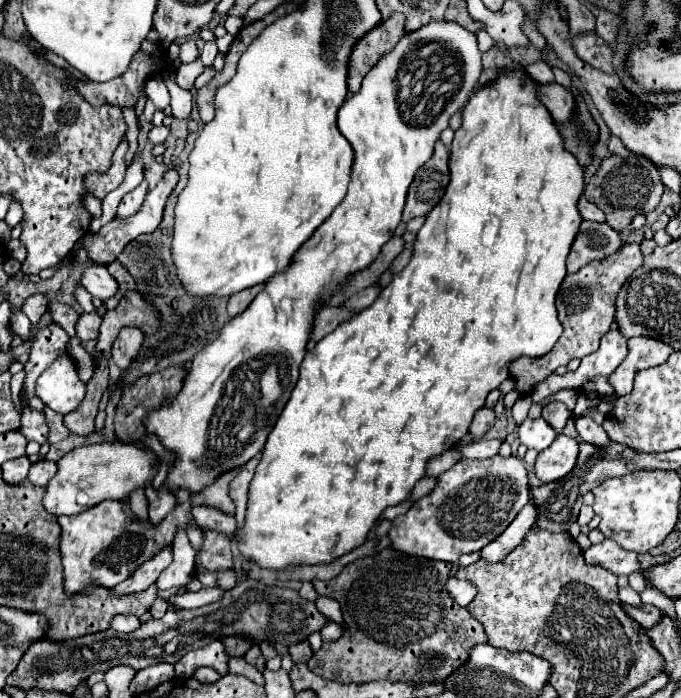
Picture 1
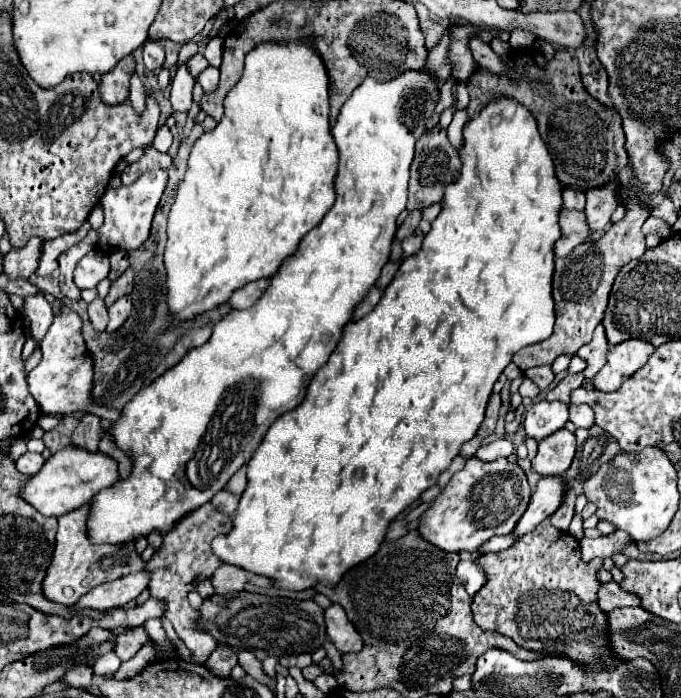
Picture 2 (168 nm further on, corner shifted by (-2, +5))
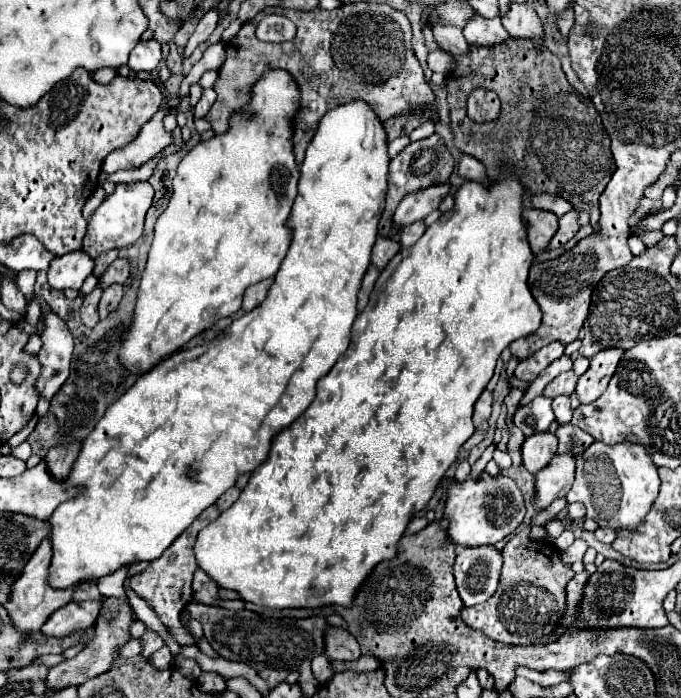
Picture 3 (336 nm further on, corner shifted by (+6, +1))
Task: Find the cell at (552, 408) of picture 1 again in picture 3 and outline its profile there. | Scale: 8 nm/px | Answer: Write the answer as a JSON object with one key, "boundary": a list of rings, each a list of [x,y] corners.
{"boundary":[[[568,371],[568,373],[560,373],[558,377],[554,377],[546,389],[544,389],[544,395],[554,399],[556,395],[572,395],[574,393],[574,387],[576,387],[576,381],[578,377],[574,375],[574,371]]]}

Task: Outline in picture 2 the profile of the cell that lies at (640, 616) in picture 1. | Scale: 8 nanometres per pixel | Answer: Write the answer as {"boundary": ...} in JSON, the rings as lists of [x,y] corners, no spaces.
{"boundary":[[[616,581],[602,583],[598,591],[598,605],[602,611],[614,611],[618,607],[638,607],[636,595],[630,595],[630,591],[622,591],[622,587]]]}

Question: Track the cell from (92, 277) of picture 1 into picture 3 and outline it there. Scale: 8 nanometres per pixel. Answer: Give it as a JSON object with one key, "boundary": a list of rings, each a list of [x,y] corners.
{"boundary":[[[72,251],[54,257],[48,267],[48,283],[56,289],[80,289],[84,279],[92,273],[94,261],[84,251]]]}

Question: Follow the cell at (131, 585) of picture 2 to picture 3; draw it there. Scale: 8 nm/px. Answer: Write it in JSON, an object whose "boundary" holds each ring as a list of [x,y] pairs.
{"boundary":[[[82,601],[82,603],[68,603],[56,609],[48,621],[42,625],[40,633],[46,637],[68,637],[78,629],[92,627],[94,619],[98,617],[100,601]]]}

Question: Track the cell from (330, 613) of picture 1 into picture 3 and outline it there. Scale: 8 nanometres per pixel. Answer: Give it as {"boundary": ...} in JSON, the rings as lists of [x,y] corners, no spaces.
{"boundary":[[[330,627],[326,631],[326,657],[336,661],[356,661],[360,657],[358,641],[346,631],[338,627]]]}

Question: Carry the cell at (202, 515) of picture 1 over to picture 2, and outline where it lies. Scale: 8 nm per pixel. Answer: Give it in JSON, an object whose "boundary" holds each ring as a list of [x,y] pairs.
{"boundary":[[[222,489],[222,491],[218,491],[216,495],[214,495],[214,499],[210,499],[210,503],[214,505],[214,507],[218,507],[218,511],[222,511],[224,515],[234,515],[234,511],[236,511],[236,507],[238,507],[238,497],[236,495],[232,495],[230,491],[226,491],[226,489]]]}

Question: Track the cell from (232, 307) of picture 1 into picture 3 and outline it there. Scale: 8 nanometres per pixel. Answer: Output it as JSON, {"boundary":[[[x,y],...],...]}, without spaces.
{"boundary":[[[270,277],[270,279],[264,279],[262,283],[256,283],[256,285],[248,287],[246,293],[244,293],[242,313],[248,313],[248,311],[252,311],[254,307],[258,307],[258,303],[262,303],[262,301],[266,299],[266,293],[268,293],[270,285],[272,285],[272,277]]]}

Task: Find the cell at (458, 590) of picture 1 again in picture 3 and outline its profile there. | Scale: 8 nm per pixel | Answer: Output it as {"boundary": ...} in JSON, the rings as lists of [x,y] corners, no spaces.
{"boundary":[[[496,545],[464,547],[456,555],[454,577],[456,589],[466,607],[484,603],[498,587],[502,569],[502,553]]]}

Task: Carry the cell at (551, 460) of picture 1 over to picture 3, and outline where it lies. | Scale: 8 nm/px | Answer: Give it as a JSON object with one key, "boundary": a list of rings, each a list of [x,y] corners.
{"boundary":[[[546,431],[546,433],[526,437],[526,441],[522,445],[524,445],[522,447],[524,449],[524,461],[522,463],[530,473],[536,473],[542,467],[546,467],[548,461],[556,455],[558,439],[554,433]]]}

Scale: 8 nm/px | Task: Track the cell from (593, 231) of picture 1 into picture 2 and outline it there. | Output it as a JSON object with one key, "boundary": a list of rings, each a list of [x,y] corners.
{"boundary":[[[564,209],[560,213],[560,227],[562,227],[562,237],[558,239],[554,253],[556,257],[566,257],[574,247],[590,241],[592,233],[586,225],[586,215],[582,211],[568,211]]]}

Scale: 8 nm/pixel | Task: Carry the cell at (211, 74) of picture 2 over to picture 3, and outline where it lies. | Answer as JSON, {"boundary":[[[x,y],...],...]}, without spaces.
{"boundary":[[[204,89],[202,99],[200,99],[198,105],[194,107],[194,119],[202,119],[202,117],[210,111],[210,107],[214,105],[214,101],[216,101],[216,93],[214,93],[212,89]]]}

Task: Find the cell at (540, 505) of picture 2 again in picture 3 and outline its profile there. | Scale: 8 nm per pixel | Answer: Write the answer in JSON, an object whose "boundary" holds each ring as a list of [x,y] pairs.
{"boundary":[[[574,453],[554,455],[554,459],[536,473],[536,509],[546,509],[554,499],[566,497],[574,481],[576,457]]]}

